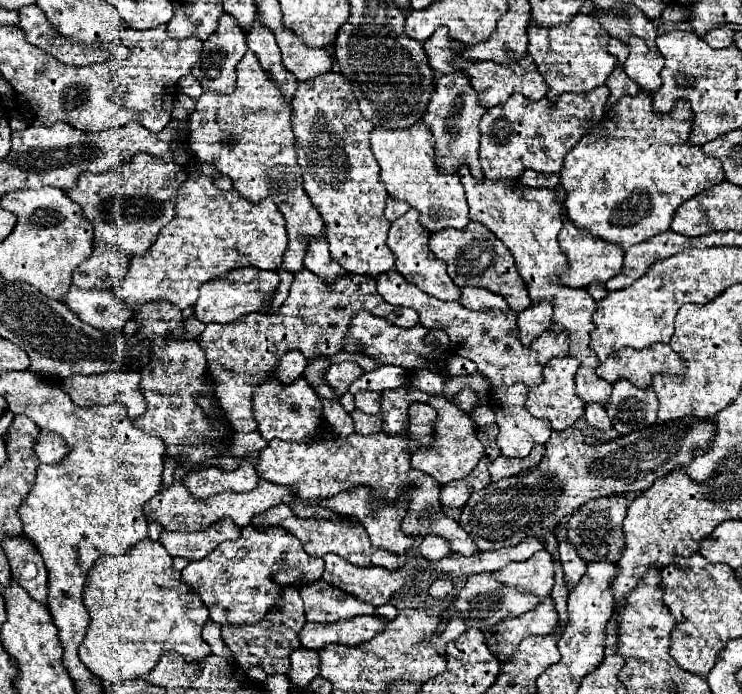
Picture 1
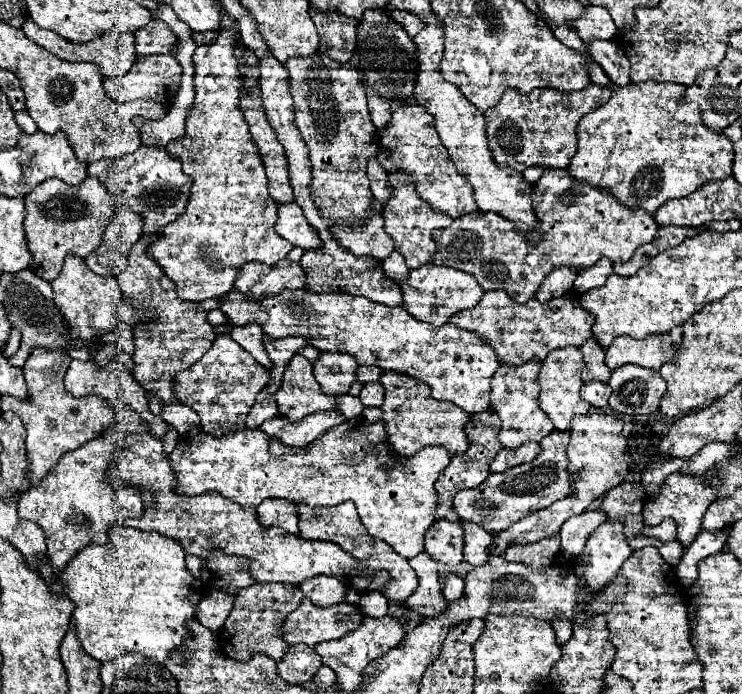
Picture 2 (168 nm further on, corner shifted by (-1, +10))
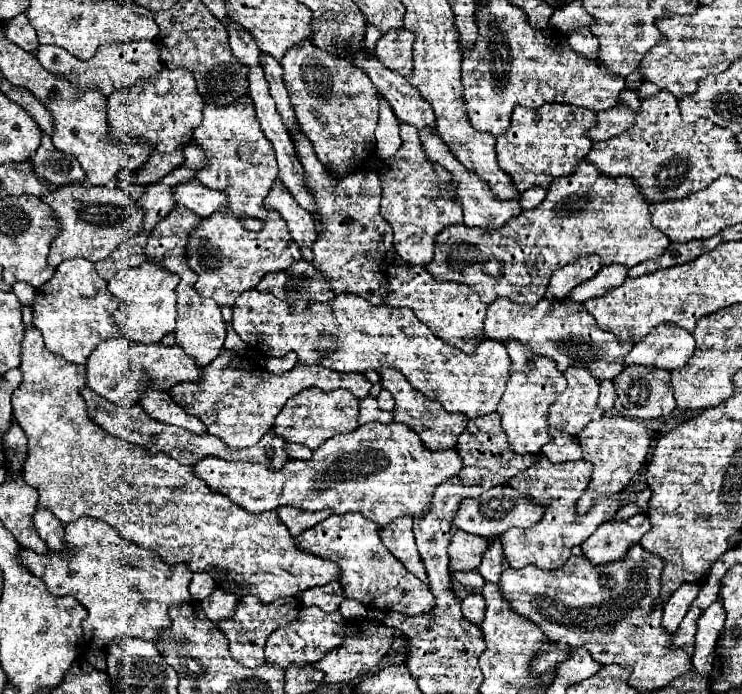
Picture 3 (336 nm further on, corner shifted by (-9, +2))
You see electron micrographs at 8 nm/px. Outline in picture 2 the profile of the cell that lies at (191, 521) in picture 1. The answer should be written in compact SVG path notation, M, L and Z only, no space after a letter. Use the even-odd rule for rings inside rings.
M363 418L345 420L343 424L331 428L317 440L313 440L307 454L301 456L281 456L275 458L269 454L269 436L261 430L241 430L231 432L225 436L211 436L205 432L199 432L195 436L179 440L177 448L169 454L169 464L177 476L177 492L181 496L193 498L205 492L221 492L227 500L237 502L241 506L259 506L265 498L287 498L291 502L303 502L309 506L335 506L343 500L351 500L357 506L357 512L361 516L363 526L367 532L393 546L393 550L405 558L413 558L419 552L423 552L423 536L427 528L435 522L435 508L437 508L437 492L435 492L435 480L441 474L441 470L449 464L449 452L441 446L427 446L421 452L417 452L411 458L401 458L401 466L393 468L389 472L383 470L383 464L391 456L389 444L385 448L375 448L383 440L387 440L387 432L383 428L383 422L367 424Z

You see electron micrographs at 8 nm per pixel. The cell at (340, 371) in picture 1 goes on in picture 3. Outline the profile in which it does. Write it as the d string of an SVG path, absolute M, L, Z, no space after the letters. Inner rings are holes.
M223 350L223 354L219 354L209 366L203 368L203 382L183 382L177 384L175 388L171 388L169 396L183 406L183 410L195 418L199 418L205 426L207 432L213 436L219 436L229 448L247 448L247 446L255 446L263 434L267 434L273 428L273 420L275 416L281 412L281 408L285 406L285 402L289 398L293 398L295 394L299 394L305 388L321 388L323 392L329 390L337 390L337 388L345 388L349 390L355 398L365 398L369 394L371 382L367 382L367 378L363 374L349 374L349 372L335 372L335 370L327 370L323 366L303 366L297 364L293 370L275 376L263 368L259 368L257 364L251 364L247 358L239 356L233 350Z

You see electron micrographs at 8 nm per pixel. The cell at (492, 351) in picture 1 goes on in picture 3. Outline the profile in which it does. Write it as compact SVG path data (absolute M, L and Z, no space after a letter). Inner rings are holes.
M499 298L487 308L485 336L501 342L513 338L525 344L531 352L553 358L561 372L565 372L569 366L589 368L597 380L607 380L607 378L613 380L617 374L621 374L625 368L623 360L635 344L633 340L619 340L613 332L601 330L595 318L585 310L585 306L569 298L567 300L543 298L535 308L527 308L511 300Z

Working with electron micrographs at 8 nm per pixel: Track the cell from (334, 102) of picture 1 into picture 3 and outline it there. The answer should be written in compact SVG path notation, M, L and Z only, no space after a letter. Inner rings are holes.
M303 40L299 48L291 48L279 64L297 122L311 140L319 160L339 174L369 170L375 160L373 132L379 118L379 96L369 76L361 68L355 68L351 60L325 52L311 44L311 40Z

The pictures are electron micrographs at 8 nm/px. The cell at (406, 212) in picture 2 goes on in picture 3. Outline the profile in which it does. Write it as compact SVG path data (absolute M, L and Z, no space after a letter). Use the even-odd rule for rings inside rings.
M401 124L399 134L401 134L401 148L391 158L383 160L379 166L379 172L377 172L379 180L381 180L381 188L383 188L379 210L393 228L393 234L395 234L393 248L401 256L401 260L407 264L413 264L413 266L415 264L427 266L433 260L435 236L443 228L463 222L463 208L459 208L459 202L455 196L455 182L451 182L451 174L445 168L439 168L437 164L427 162L427 158L423 156L423 148L419 148L419 130L411 124Z

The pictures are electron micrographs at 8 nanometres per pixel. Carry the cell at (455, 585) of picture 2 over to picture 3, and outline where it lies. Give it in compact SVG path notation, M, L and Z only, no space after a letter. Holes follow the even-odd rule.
M479 592L469 594L461 602L461 610L463 610L465 620L469 620L473 624L481 624L483 622L483 616L485 616L485 600L483 600L483 596Z

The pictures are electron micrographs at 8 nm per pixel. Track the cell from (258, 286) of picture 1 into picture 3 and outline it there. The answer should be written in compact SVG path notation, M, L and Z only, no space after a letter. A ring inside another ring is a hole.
M305 260L295 262L287 272L271 272L267 274L259 286L259 292L271 292L279 300L295 302L295 300L315 300L325 302L333 300L335 292L331 292L331 284L327 278Z

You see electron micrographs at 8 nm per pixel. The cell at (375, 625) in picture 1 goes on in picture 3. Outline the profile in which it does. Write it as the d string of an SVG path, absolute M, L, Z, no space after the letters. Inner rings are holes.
M315 606L303 608L291 624L287 624L283 628L277 628L267 638L267 642L265 642L265 662L275 664L283 670L287 670L291 664L305 666L309 662L317 662L331 648L337 648L343 642L347 624L350 623L341 616L339 611L327 613L323 612L321 608L315 608Z

